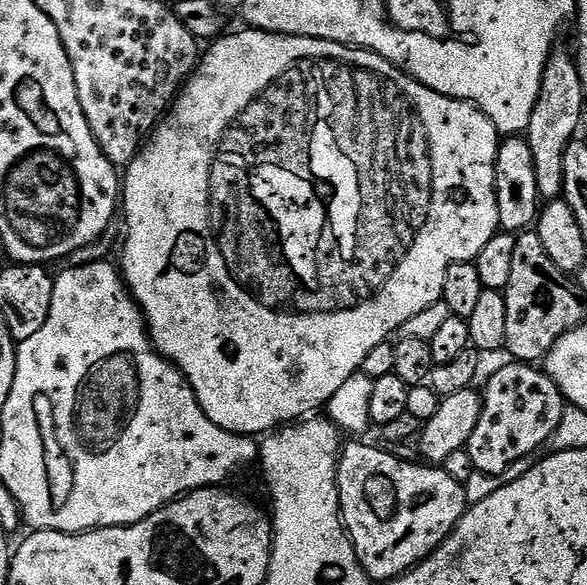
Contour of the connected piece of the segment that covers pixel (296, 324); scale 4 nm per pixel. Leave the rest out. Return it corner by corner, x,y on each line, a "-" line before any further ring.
243,29
237,35
231,33
215,40
208,52
199,56
196,70
188,77
188,82
180,88
170,110
160,120
155,131
152,132
147,143
141,147
136,160
128,164
122,175
122,219
128,226
128,240
124,243
124,267
122,274
124,282
141,311
144,322
152,336
152,345
159,355
163,355
169,363
173,363
184,374
184,380
191,385
198,397
198,405
222,430
235,435
260,437
273,429
279,429
293,421
303,420
311,416
315,407
323,408
351,375
357,374
363,368
366,357
378,345
389,342
397,334
399,327
407,325
411,319
419,317
423,311
431,309
435,303
439,304
444,298
446,285
446,269
455,263
471,263
486,249
486,245
498,233
500,218
496,204
496,151
502,142
496,126
483,115
473,103
463,103
461,99
451,99
442,93
434,93
434,89
426,89
416,79
404,74
401,68
395,67
382,56
375,55
367,49
345,47
342,43
326,41
325,39
311,39
301,35
275,35
269,31

